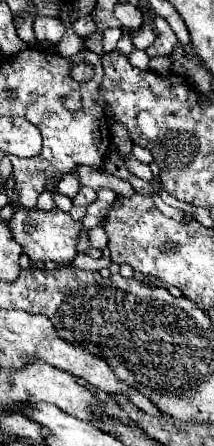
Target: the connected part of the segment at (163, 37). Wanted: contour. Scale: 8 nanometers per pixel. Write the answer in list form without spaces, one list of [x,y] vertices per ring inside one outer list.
[[[154,16],[154,28],[156,28],[156,40],[154,44],[146,50],[148,56],[168,56],[176,48],[176,36],[168,22],[160,16]]]

